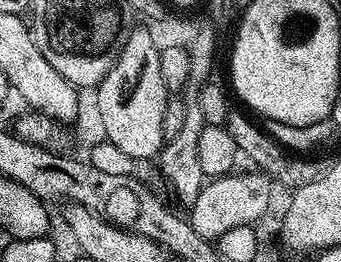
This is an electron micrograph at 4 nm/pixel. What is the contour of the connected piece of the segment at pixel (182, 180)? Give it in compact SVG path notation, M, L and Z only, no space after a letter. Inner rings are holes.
M202 35L196 44L189 49L190 57L190 77L183 92L183 98L187 105L187 118L183 124L183 130L175 137L166 139L161 154L156 156L155 163L161 166L161 175L165 178L167 186L173 190L173 195L184 205L192 205L195 197L199 197L202 187L207 182L207 176L203 173L203 168L199 165L199 136L203 134L206 121L202 111L199 109L197 91L204 83L210 82L213 71L213 44L215 35Z

